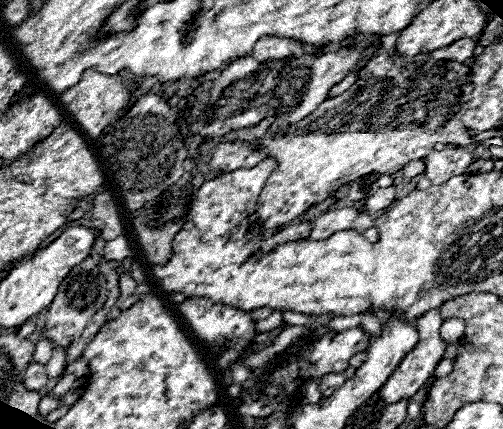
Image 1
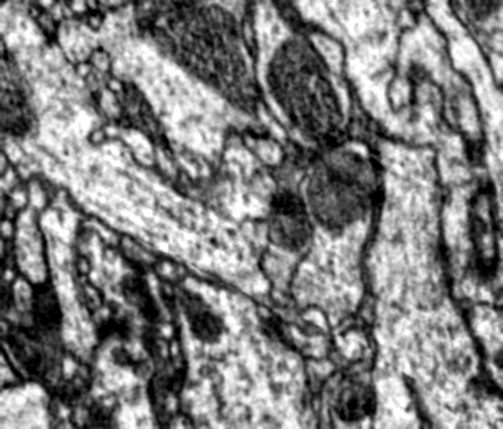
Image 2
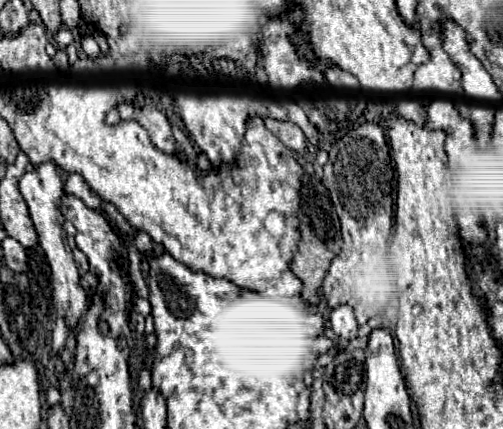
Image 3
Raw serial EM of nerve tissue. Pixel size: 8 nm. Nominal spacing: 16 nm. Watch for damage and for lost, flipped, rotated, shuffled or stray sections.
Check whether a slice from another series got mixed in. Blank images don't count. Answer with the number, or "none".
none

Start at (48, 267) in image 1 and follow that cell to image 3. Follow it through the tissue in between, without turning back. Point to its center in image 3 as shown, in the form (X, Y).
(389, 413)

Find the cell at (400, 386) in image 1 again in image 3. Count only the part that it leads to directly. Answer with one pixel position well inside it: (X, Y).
(18, 225)

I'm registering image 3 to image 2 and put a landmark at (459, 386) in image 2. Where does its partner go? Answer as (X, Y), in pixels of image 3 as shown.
(475, 387)

